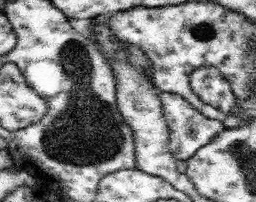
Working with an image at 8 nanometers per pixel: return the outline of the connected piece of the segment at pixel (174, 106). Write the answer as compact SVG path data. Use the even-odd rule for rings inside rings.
M159 92L170 133L170 152L176 160L189 159L226 127L223 121L205 117L178 93Z

